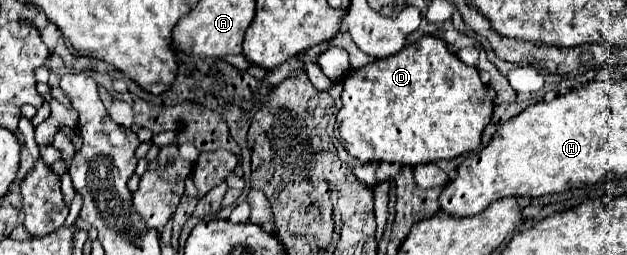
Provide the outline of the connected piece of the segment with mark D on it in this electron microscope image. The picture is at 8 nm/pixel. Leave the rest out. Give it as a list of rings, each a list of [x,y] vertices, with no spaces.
[[[431,34],[405,46],[397,54],[365,64],[361,70],[351,72],[343,82],[343,106],[337,112],[335,130],[341,146],[361,162],[397,162],[403,166],[417,166],[451,160],[479,146],[483,128],[493,114],[493,100],[485,92],[477,68],[463,64],[447,50],[447,44],[441,38]]]

